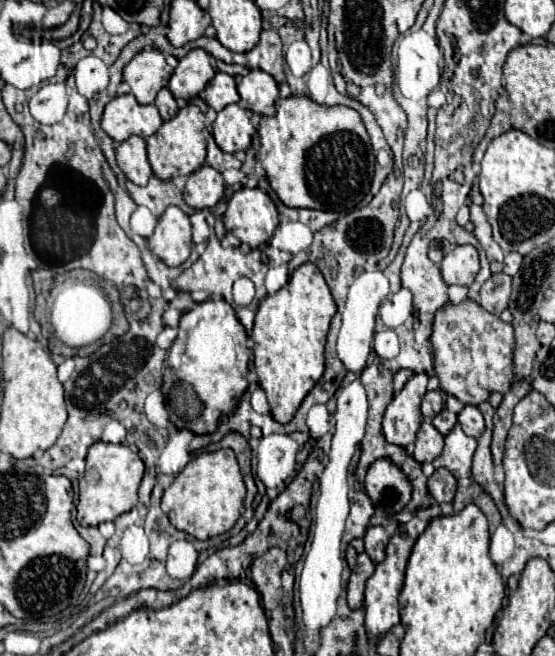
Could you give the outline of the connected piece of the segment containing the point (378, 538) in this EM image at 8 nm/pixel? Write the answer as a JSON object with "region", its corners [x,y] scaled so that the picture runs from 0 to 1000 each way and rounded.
{"region":[[[667,803],[656,816],[656,831],[659,831],[659,843],[667,846],[667,852],[674,858],[685,858],[692,852],[692,840],[695,840],[695,831],[699,831],[699,822],[703,816],[695,813],[692,803]]]}

